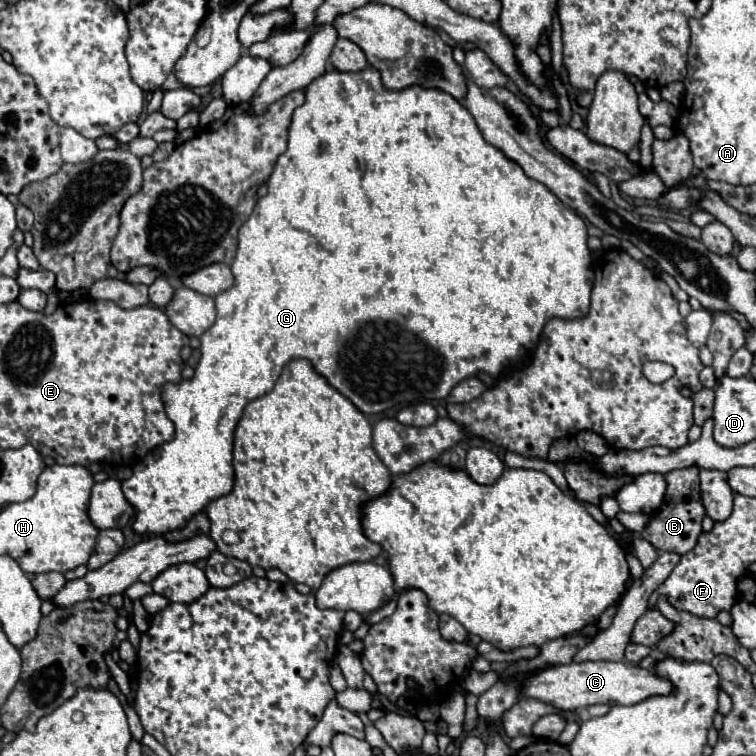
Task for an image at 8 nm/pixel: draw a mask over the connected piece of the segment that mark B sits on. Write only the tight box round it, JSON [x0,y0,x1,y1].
[642,465,706,555]

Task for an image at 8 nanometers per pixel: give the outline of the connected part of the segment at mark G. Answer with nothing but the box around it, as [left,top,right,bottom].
[122,67,594,535]

